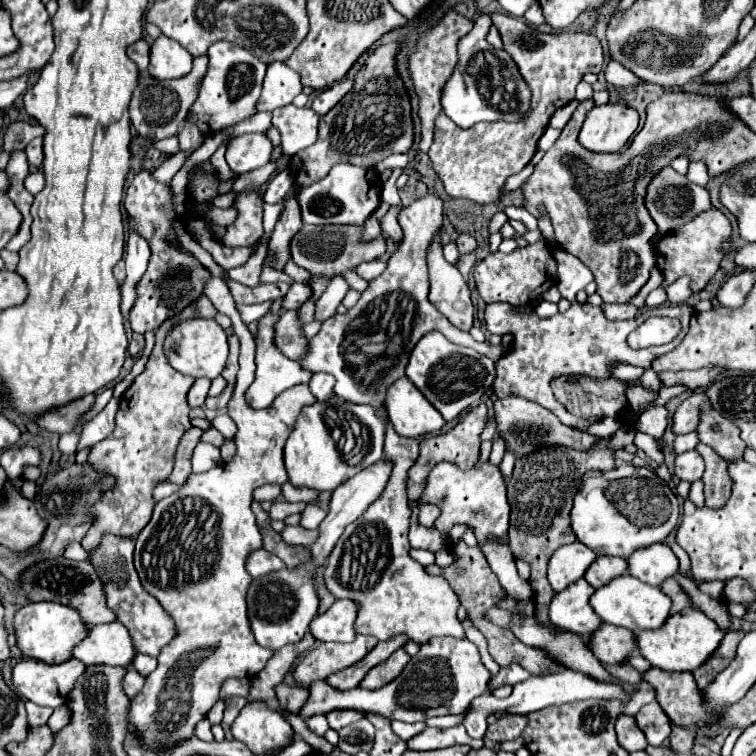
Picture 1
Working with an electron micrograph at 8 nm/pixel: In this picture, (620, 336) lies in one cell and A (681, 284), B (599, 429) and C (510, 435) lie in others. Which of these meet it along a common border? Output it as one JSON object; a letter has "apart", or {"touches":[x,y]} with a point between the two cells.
{"A":{"touches":[677,303]},"B":{"touches":[591,424]},"C":{"touches":[542,406]}}

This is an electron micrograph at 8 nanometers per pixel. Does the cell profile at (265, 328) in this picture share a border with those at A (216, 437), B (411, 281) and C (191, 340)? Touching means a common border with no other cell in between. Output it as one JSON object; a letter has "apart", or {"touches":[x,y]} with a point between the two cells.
{"A":"apart","B":{"touches":[302,367]},"C":"apart"}

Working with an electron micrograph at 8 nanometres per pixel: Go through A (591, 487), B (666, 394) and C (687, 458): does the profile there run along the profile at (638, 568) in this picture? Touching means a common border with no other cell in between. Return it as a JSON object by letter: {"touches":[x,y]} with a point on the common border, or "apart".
{"A":{"touches":[643,547]},"B":"apart","C":"apart"}

